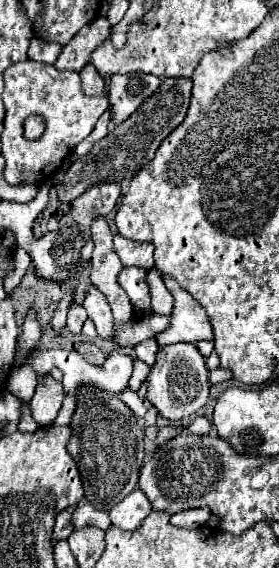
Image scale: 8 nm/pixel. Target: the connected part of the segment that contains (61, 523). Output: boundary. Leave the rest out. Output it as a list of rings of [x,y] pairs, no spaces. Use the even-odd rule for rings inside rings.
[[[74,504],[74,506],[68,506],[68,510],[62,510],[62,512],[56,516],[54,538],[66,540],[66,538],[74,532],[74,526],[72,526],[72,514],[74,514],[74,510],[76,510],[76,504]]]

